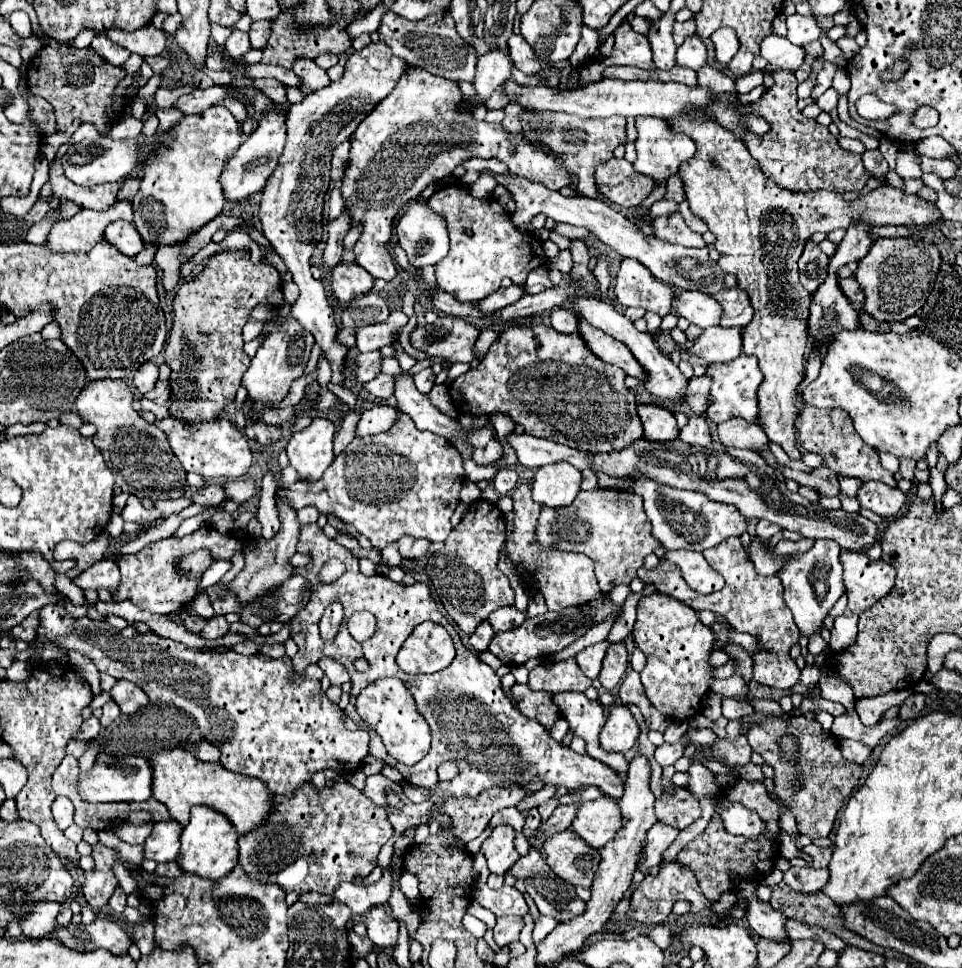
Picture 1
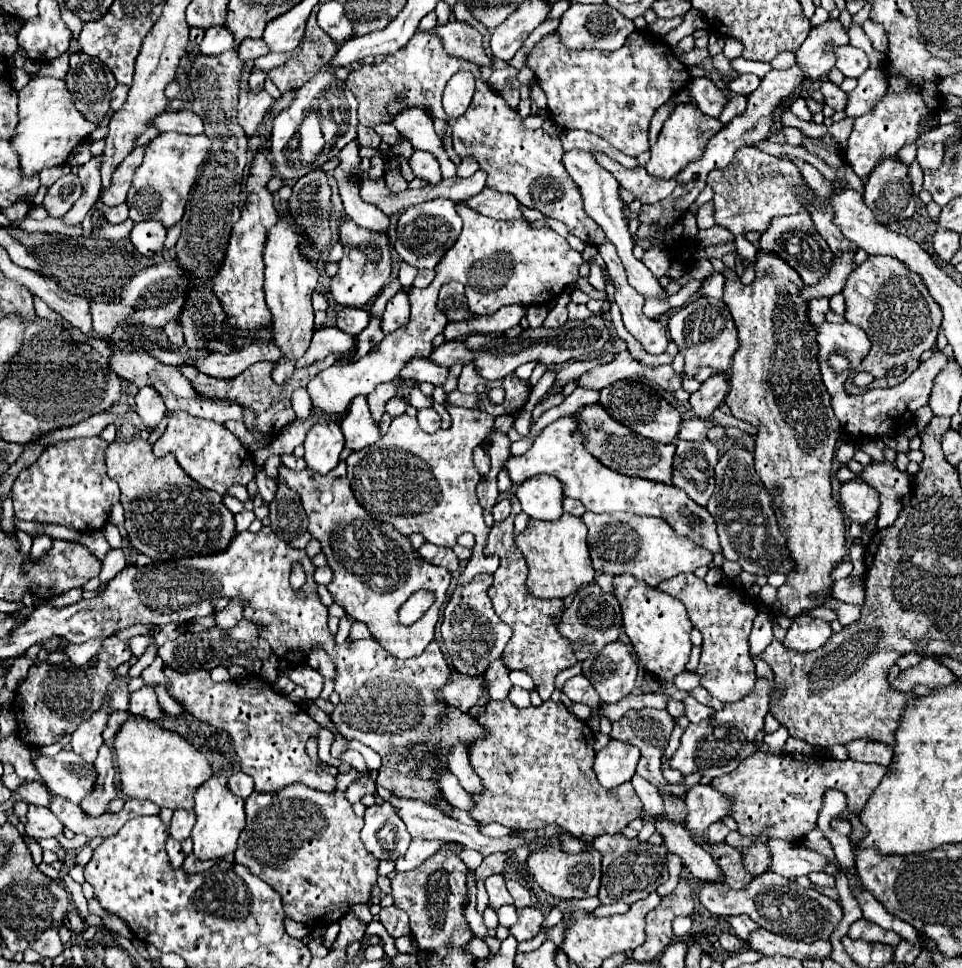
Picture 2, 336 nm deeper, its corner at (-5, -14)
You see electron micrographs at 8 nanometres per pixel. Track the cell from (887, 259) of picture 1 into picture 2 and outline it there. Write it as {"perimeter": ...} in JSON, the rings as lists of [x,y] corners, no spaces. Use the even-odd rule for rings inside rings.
{"perimeter":[[[874,255],[850,273],[842,295],[846,299],[846,321],[862,327],[872,341],[872,349],[864,357],[860,371],[874,375],[874,381],[866,387],[858,387],[850,379],[846,383],[846,391],[862,393],[872,387],[892,387],[902,383],[912,371],[918,369],[920,355],[936,343],[942,323],[942,309],[934,303],[934,299],[930,299],[930,291],[926,291],[922,279],[918,279],[914,271],[906,271],[906,265],[898,263],[898,259]],[[894,365],[906,365],[906,373],[896,379],[884,379],[888,369]]]}

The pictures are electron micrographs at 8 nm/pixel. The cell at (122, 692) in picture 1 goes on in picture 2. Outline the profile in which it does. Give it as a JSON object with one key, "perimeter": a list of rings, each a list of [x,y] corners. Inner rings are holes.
{"perimeter":[[[144,685],[142,689],[138,689],[130,695],[128,711],[134,713],[134,715],[142,715],[150,721],[156,721],[156,719],[162,717],[162,709],[158,705],[158,699],[156,699],[152,685]]]}

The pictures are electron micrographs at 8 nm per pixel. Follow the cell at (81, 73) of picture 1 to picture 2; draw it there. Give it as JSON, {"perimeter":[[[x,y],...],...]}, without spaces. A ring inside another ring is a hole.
{"perimeter":[[[70,53],[70,71],[64,81],[84,119],[100,123],[110,109],[110,95],[116,87],[112,71],[98,57]]]}

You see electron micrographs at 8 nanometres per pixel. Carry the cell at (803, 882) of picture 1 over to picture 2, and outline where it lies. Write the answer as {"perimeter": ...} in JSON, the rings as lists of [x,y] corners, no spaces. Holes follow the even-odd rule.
{"perimeter":[[[822,871],[810,873],[808,877],[810,877],[810,881],[812,881],[812,885],[814,885],[816,889],[822,889],[822,887],[834,887],[834,885],[836,885],[834,877],[828,875],[828,873],[822,873]]]}

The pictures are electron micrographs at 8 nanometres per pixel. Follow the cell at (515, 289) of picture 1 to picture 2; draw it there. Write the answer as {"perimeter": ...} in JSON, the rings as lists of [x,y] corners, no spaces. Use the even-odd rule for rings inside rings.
{"perimeter":[[[530,305],[528,311],[526,311],[526,319],[530,323],[530,327],[542,327],[544,319],[548,315],[548,307],[546,305]]]}

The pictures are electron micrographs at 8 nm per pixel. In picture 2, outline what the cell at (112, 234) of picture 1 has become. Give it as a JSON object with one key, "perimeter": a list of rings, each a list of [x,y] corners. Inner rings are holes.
{"perimeter":[[[158,221],[136,223],[130,233],[130,241],[132,241],[134,249],[146,257],[156,255],[162,249],[164,239],[166,239],[166,229]]]}

